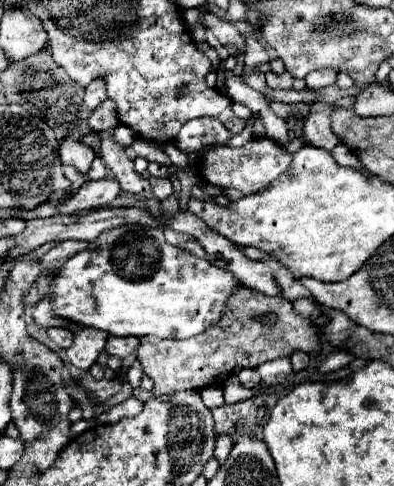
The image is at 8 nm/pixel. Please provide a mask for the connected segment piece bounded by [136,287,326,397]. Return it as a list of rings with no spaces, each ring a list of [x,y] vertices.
[[[242,287],[236,289],[236,297],[228,303],[224,319],[218,325],[184,341],[142,337],[136,355],[144,373],[154,381],[152,393],[158,397],[174,391],[224,385],[236,367],[254,369],[264,361],[290,357],[296,349],[316,355],[320,351],[320,327],[324,323],[324,317],[316,317],[314,325],[312,319],[296,315],[292,303],[284,297],[266,297]]]

